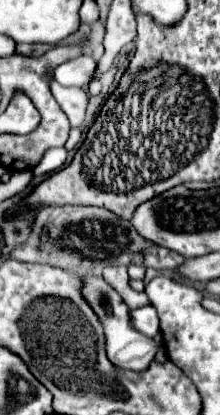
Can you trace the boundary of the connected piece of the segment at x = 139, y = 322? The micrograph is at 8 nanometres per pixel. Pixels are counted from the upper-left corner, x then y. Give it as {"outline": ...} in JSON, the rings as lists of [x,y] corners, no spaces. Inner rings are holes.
{"outline":[[[142,306],[138,310],[130,312],[132,318],[132,326],[138,330],[144,330],[146,336],[154,338],[156,334],[160,334],[160,324],[158,324],[158,314],[152,306]]]}

